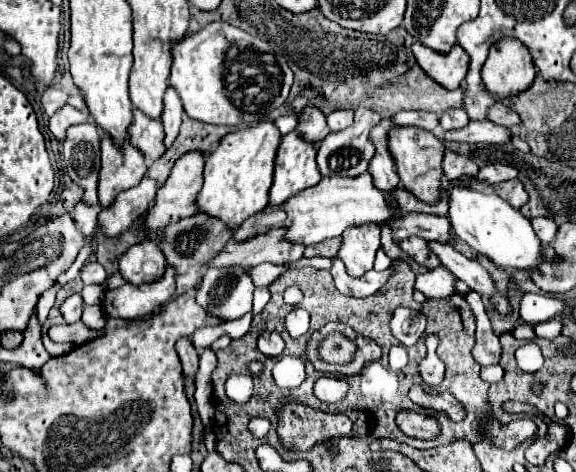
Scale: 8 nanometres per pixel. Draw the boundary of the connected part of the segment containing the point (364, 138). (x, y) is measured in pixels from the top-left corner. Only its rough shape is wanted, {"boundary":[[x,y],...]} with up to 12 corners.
{"boundary":[[356,108],[350,128],[330,132],[318,150],[322,176],[352,178],[376,150],[380,114]]}

